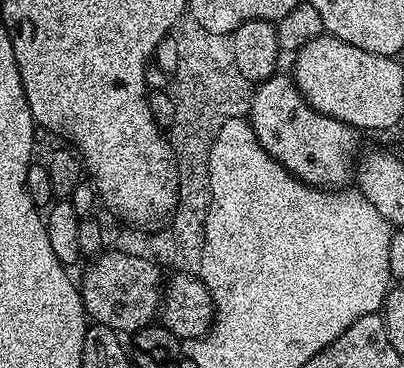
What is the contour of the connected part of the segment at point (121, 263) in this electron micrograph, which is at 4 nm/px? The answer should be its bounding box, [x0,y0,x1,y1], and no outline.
[78,249,162,333]

